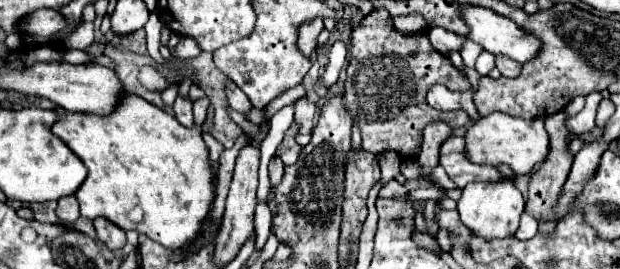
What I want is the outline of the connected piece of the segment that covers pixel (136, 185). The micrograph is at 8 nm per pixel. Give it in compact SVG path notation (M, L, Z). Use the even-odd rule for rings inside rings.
M124 92L116 104L116 108L106 114L80 114L64 110L62 106L54 108L56 122L52 124L52 134L58 136L88 168L88 176L82 186L76 190L76 198L80 202L80 214L84 218L98 218L104 216L118 224L122 230L136 230L146 234L148 238L160 242L170 250L178 250L196 238L202 220L210 210L210 202L214 198L212 186L212 170L208 164L208 150L200 138L202 128L186 128L176 122L174 116L166 114L164 110L152 106L144 98ZM134 204L140 204L144 210L144 218L140 222L128 220L128 210Z

